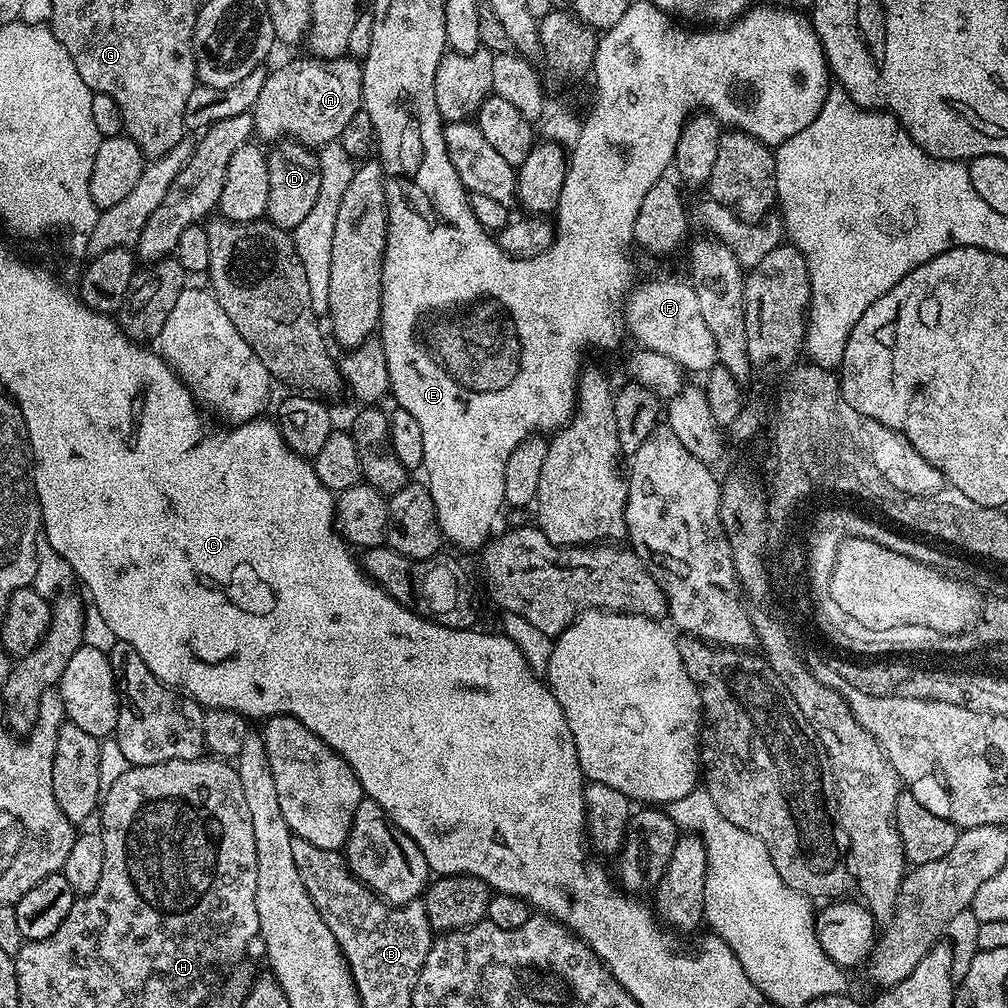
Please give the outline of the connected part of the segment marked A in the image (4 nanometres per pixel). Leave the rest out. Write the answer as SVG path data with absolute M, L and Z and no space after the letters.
M347 54L333 60L307 59L292 60L281 68L273 67L266 82L262 82L262 91L251 110L252 127L261 141L291 138L319 150L325 144L339 141L350 118L361 111L364 87L359 59Z

